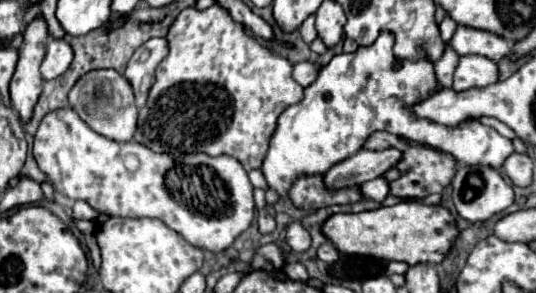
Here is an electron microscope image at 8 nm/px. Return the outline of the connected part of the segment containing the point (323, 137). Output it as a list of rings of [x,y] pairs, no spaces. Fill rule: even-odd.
[[[384,31],[370,47],[360,47],[356,53],[336,55],[322,67],[318,79],[304,89],[304,99],[290,105],[280,115],[262,167],[262,173],[270,185],[266,191],[266,205],[274,205],[278,199],[286,197],[296,177],[326,173],[338,161],[344,161],[360,151],[370,133],[382,129],[396,133],[398,137],[432,145],[454,155],[456,161],[466,165],[490,165],[500,169],[506,157],[514,153],[510,139],[476,121],[462,121],[456,127],[444,127],[432,121],[416,119],[408,111],[408,105],[420,101],[438,87],[434,65],[424,59],[416,63],[406,61],[402,69],[394,69],[392,45],[394,37]]]

